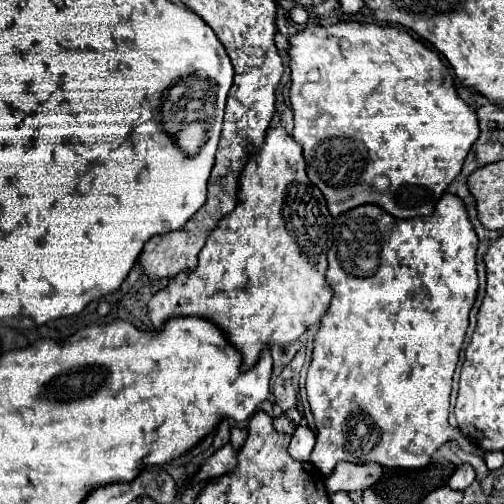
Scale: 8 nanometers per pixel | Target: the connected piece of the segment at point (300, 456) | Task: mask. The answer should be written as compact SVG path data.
M298 425L294 429L294 433L292 433L292 441L288 445L288 453L298 461L308 461L312 449L314 449L314 433L308 427Z

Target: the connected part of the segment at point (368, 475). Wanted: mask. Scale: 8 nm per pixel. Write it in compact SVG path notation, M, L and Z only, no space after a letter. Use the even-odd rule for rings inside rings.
M340 461L330 477L326 477L328 493L352 493L372 487L382 475L382 467L376 463L348 463Z

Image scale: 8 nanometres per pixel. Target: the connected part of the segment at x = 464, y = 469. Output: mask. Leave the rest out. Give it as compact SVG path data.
M462 463L462 465L452 473L452 477L450 477L448 485L452 485L452 489L460 489L460 491L464 491L466 487L470 487L470 485L472 485L472 481L474 481L474 479L476 479L476 473L474 473L472 465Z

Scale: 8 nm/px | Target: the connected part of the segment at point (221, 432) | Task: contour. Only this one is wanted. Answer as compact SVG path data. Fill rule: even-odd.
M222 419L217 427L216 434L213 440L215 450L223 447L230 441L230 425L228 419Z

